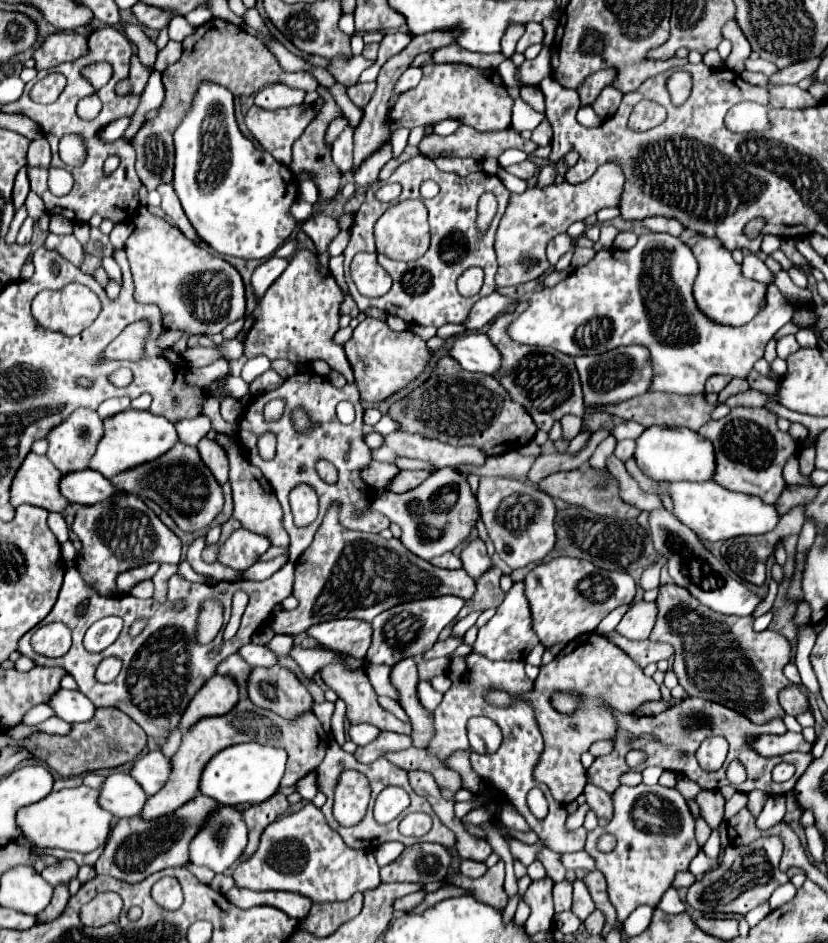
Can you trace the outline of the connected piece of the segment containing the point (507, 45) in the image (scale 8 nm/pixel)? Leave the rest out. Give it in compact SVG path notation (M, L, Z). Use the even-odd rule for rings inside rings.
M510 24L510 26L506 28L506 32L504 32L504 36L502 36L502 54L504 54L506 58L510 58L510 56L514 54L516 44L518 44L518 40L522 38L524 30L526 30L526 24Z

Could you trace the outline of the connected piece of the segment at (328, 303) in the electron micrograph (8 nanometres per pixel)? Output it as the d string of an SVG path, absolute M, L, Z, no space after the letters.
M298 248L288 260L288 268L268 288L268 292L254 310L252 330L244 340L246 358L262 354L270 360L288 358L294 364L310 364L314 360L324 360L326 364L330 364L330 368L342 372L348 378L348 382L354 380L344 346L334 342L334 334L340 328L338 322L342 300L344 294L338 288L330 270L322 270L312 250Z

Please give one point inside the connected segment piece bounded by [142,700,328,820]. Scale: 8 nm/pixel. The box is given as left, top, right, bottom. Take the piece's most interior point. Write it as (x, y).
(305, 746)

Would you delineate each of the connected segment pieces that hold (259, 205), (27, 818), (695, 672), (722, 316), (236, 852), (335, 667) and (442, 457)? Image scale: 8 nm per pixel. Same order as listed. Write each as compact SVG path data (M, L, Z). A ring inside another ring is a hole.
M202 82L198 86L192 106L174 132L174 150L176 160L172 186L198 238L218 254L236 256L242 260L270 258L298 226L298 222L288 214L288 208L298 198L296 176L268 152L258 152L252 140L240 132L234 116L234 94L222 84Z
M88 786L64 788L60 792L50 792L40 802L28 804L18 810L16 824L22 830L22 836L38 848L62 848L74 852L92 852L106 842L110 834L112 814L98 806L98 790Z
M676 584L660 586L660 596L656 604L658 604L658 620L650 634L650 640L668 642L674 646L676 652L674 652L672 670L676 672L678 682L688 696L714 700L718 704L734 708L736 712L746 714L756 724L764 724L776 716L784 716L782 706L778 704L778 692L790 686L788 678L782 674L782 668L790 662L790 642L782 634L772 630L756 632L752 628L754 620L750 616L738 618L738 616L718 614L702 606L698 600L694 600L694 596L690 596L686 588Z
M716 238L698 240L692 246L692 252L698 260L698 276L692 286L698 310L718 324L726 324L734 328L748 324L760 312L760 306L766 304L768 286L762 282L744 278L740 266L732 260L732 254Z
M222 806L212 814L208 824L196 834L196 838L190 844L190 862L196 866L206 866L214 870L216 874L228 870L236 860L242 858L244 848L248 842L248 828L242 820L242 812L238 812L232 806Z
M332 662L320 668L320 676L324 680L324 684L328 688L332 688L338 698L342 698L348 706L348 720L350 724L372 724L378 730L390 730L390 732L398 732L398 734L410 734L410 724L400 722L394 714L386 712L380 704L378 704L378 696L370 684L370 680L366 680L366 672L364 670L350 670L344 662Z
M390 432L384 436L384 444L372 450L372 458L380 462L394 462L396 458L420 458L432 462L438 468L458 466L458 464L474 464L482 466L486 462L486 454L474 446L450 446L438 440L428 440L418 434L408 432Z

